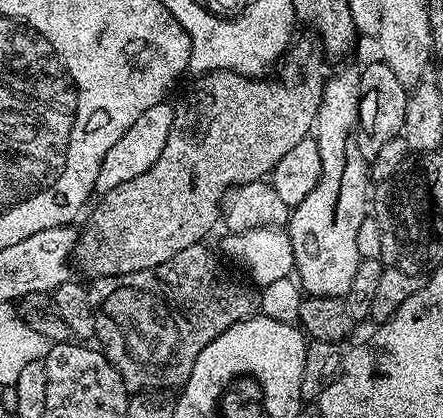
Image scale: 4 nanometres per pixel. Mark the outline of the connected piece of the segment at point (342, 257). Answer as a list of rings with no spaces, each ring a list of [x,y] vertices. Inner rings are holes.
[[[347,67],[324,82],[321,109],[313,128],[321,155],[321,177],[317,177],[313,193],[309,193],[309,197],[305,197],[305,201],[301,201],[301,205],[290,212],[285,224],[293,245],[297,283],[307,295],[343,299],[349,293],[349,285],[353,285],[353,277],[357,274],[360,260],[357,253],[357,233],[361,230],[361,221],[369,217],[369,163],[359,148],[359,77],[358,70]]]

